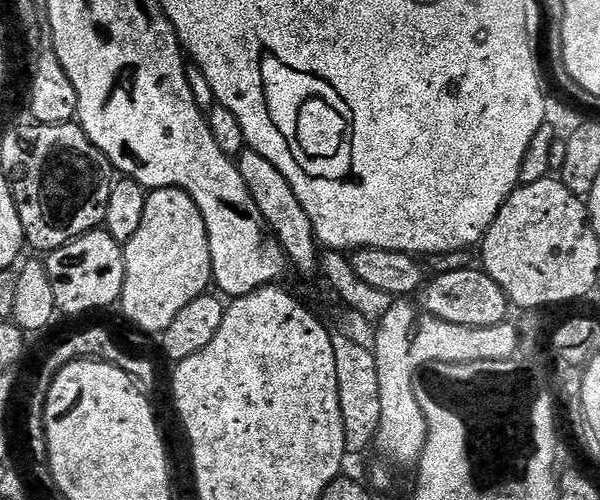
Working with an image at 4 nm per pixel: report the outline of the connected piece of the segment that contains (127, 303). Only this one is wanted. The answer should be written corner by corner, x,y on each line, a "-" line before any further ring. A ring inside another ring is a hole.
151,189
147,192
144,219
140,219
136,235
124,243
124,263
126,274
120,310
136,328
146,333
162,334
179,311
211,288
210,236
196,203
183,189

